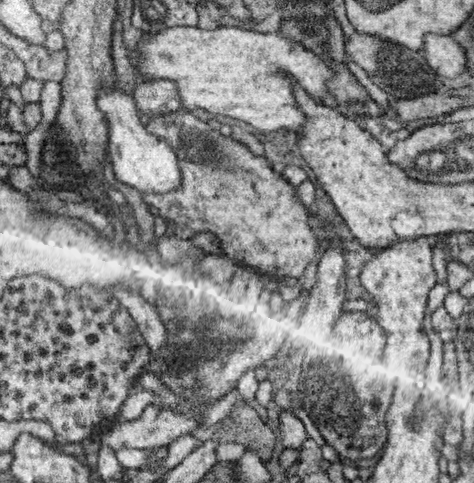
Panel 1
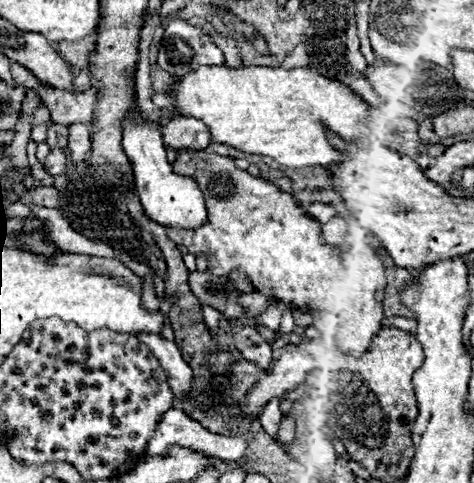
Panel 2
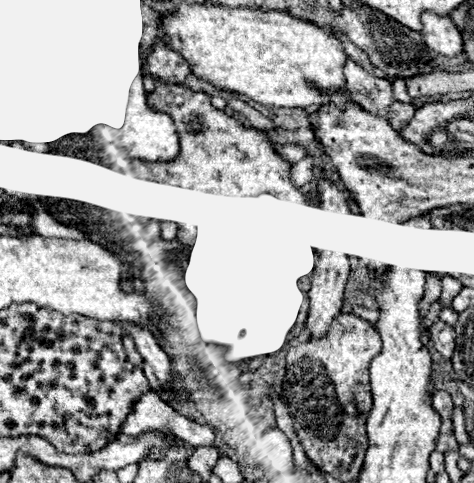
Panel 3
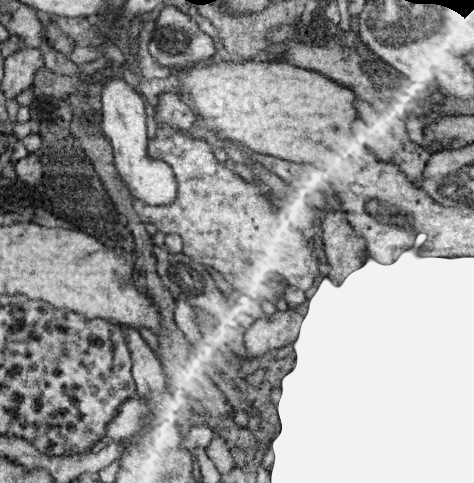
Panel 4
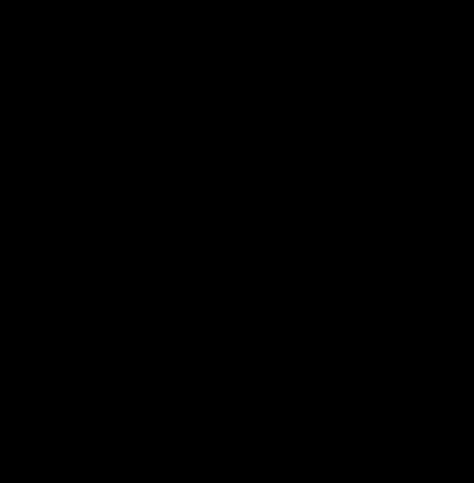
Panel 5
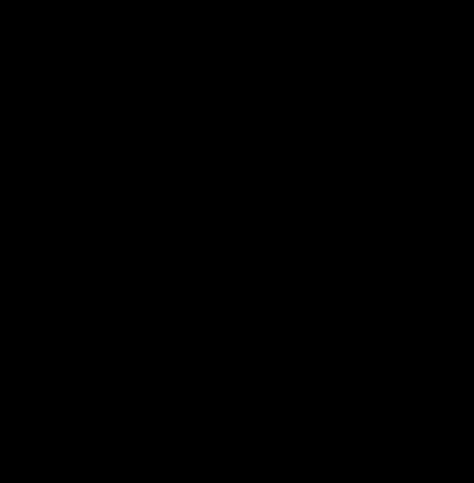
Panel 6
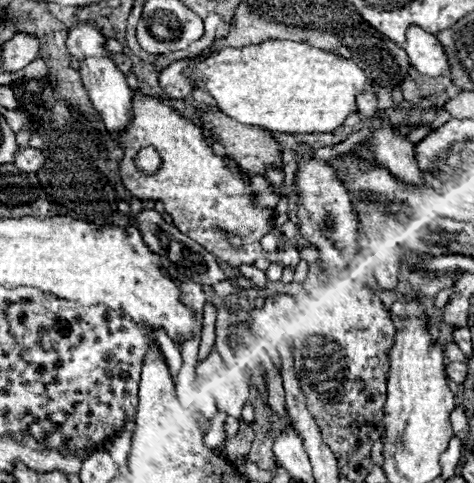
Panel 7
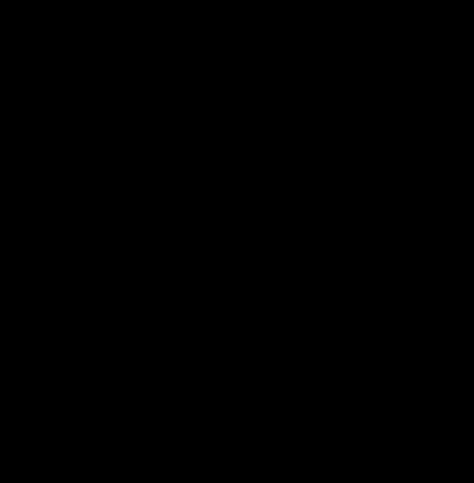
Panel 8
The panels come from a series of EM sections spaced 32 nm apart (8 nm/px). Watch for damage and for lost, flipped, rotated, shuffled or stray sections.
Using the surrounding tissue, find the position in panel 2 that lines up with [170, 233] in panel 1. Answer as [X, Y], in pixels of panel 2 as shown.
[202, 272]

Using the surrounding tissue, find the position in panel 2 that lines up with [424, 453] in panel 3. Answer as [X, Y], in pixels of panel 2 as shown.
[468, 459]

